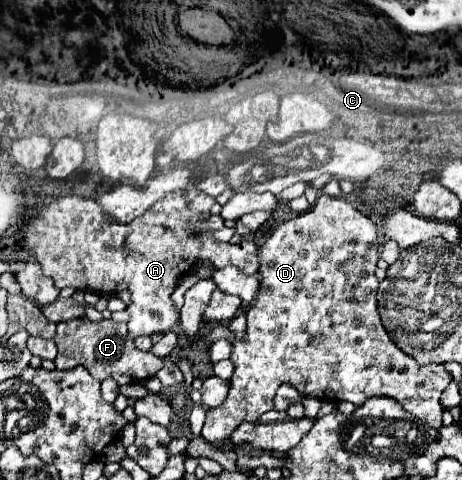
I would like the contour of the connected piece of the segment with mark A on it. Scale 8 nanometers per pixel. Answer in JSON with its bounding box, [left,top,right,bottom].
[26,185,258,335]

